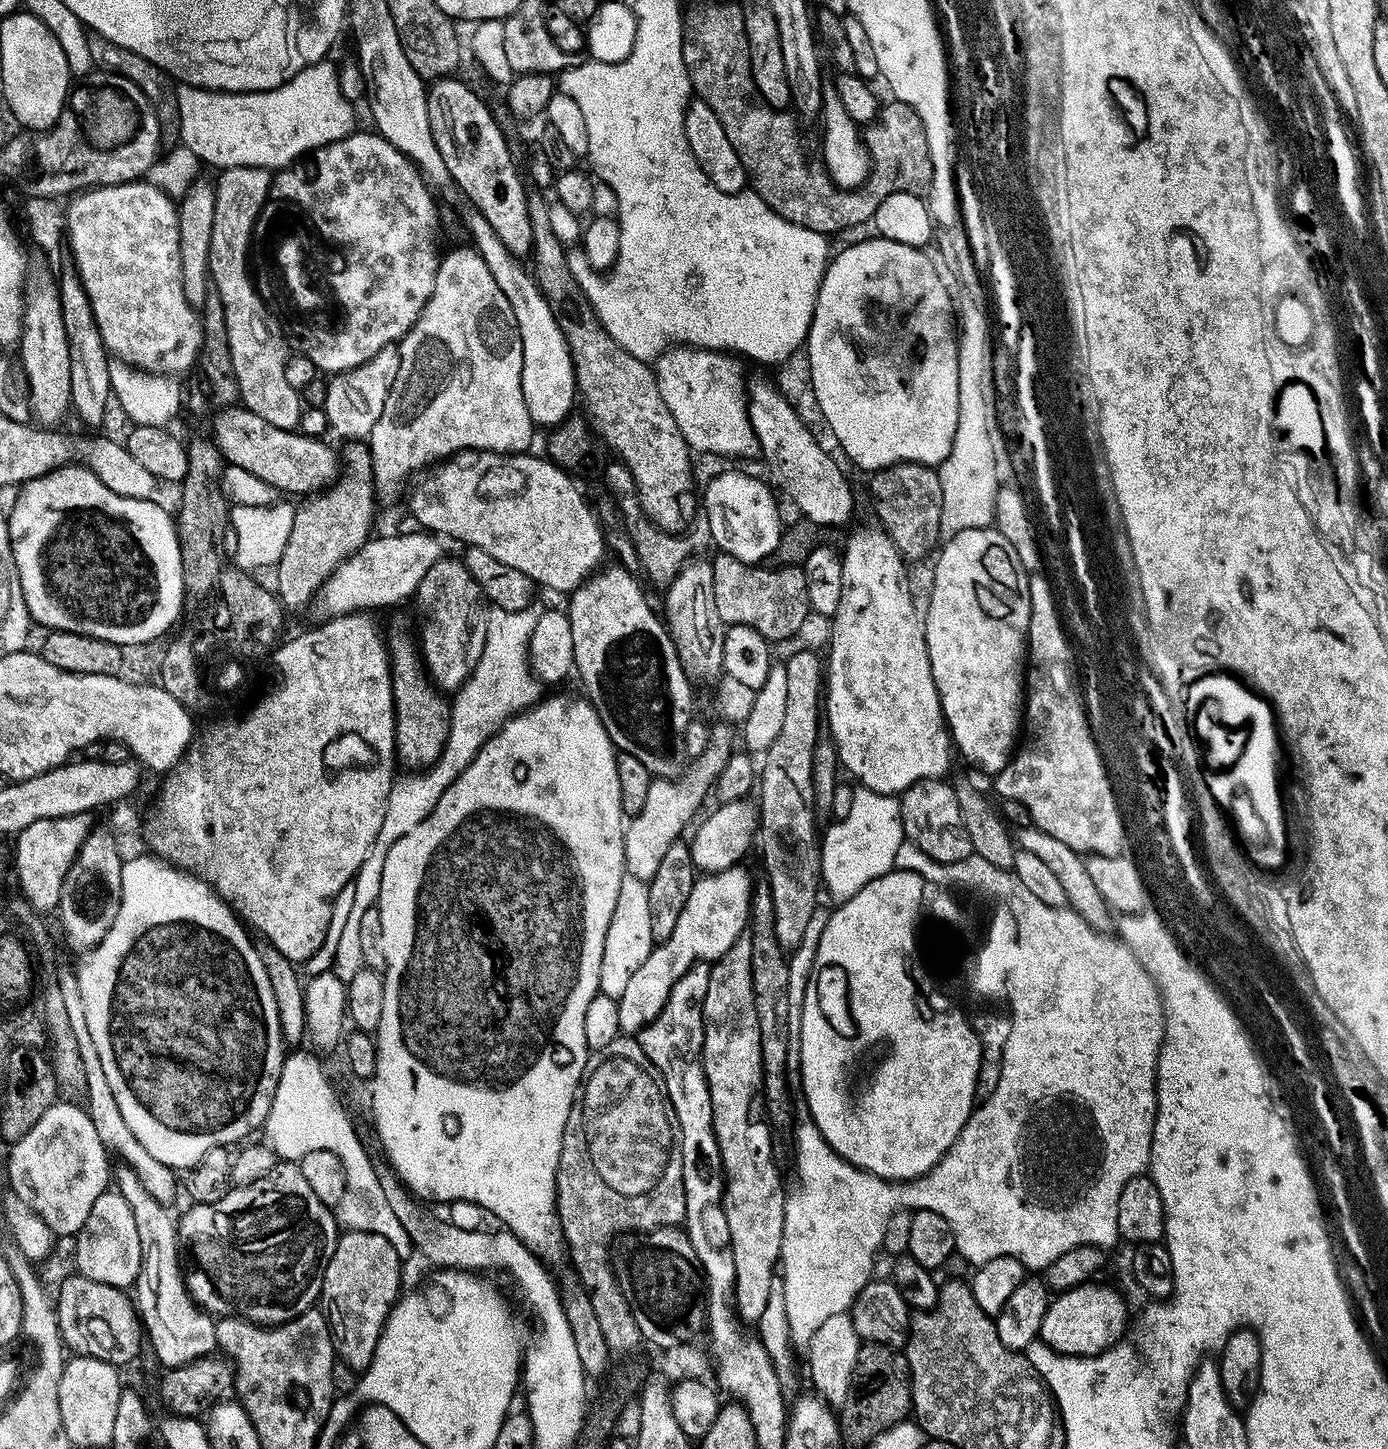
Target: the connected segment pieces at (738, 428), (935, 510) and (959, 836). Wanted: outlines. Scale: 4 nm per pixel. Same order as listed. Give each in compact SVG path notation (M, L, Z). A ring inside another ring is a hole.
M687 346L669 348L654 361L654 375L662 402L693 453L721 456L724 460L748 460L760 451L748 422L744 376L735 362L731 355Z
M896 464L893 468L883 468L871 477L872 508L876 511L875 523L883 528L890 542L900 552L905 561L920 560L932 547L937 547L936 539L941 539L940 519L942 518L942 492L939 475L931 467L920 464Z
M944 778L923 780L910 786L899 797L905 841L918 846L918 850L922 850L934 864L957 864L973 855L970 834L966 834L966 826L962 826L956 788L948 782Z

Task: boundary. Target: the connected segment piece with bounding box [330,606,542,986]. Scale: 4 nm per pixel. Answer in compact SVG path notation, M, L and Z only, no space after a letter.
M536 606L523 608L518 612L507 612L501 608L492 608L486 626L486 646L482 658L478 658L475 670L468 681L455 693L450 704L450 730L446 746L432 767L417 771L408 778L397 779L390 790L386 806L386 818L382 818L382 830L370 846L370 854L362 862L360 869L350 885L352 905L348 908L348 917L340 924L340 933L335 933L336 949L332 952L330 970L345 986L354 982L358 973L365 971L364 964L364 919L368 911L377 907L382 890L382 866L390 846L398 842L414 826L418 826L438 806L438 798L450 790L450 786L462 774L482 750L483 746L504 724L514 716L528 711L541 699L542 684L533 675L528 664L528 643L534 626L537 625L541 609Z

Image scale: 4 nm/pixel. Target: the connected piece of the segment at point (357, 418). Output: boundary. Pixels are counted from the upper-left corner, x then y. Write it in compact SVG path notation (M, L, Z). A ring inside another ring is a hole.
M399 347L383 348L365 364L359 364L349 372L335 373L329 379L332 381L324 392L324 416L329 426L341 436L341 441L360 442L374 430L374 422L378 422L382 406L386 406L390 386L394 386L394 378L398 378L399 361Z

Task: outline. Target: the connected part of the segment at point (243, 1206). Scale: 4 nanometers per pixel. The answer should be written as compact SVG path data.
M277 1163L274 1168L252 1184L233 1187L218 1202L214 1202L214 1206L201 1204L185 1206L172 1217L172 1221L176 1227L176 1245L180 1251L180 1267L184 1274L184 1284L188 1287L188 1295L195 1301L197 1307L204 1309L209 1315L216 1318L238 1316L241 1320L249 1320L252 1324L275 1326L289 1324L292 1320L298 1319L302 1313L310 1311L319 1301L322 1278L326 1274L326 1266L336 1249L338 1225L333 1209L318 1202L318 1198L307 1185L306 1178L302 1178L302 1170L295 1163Z

